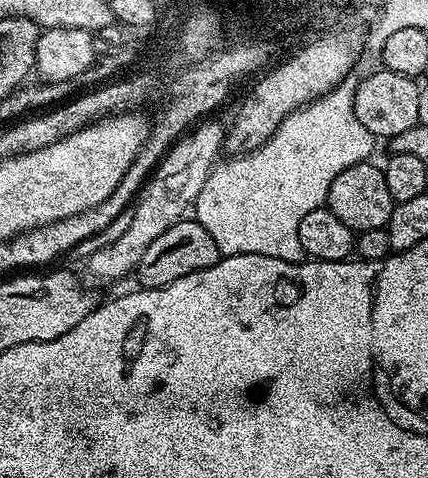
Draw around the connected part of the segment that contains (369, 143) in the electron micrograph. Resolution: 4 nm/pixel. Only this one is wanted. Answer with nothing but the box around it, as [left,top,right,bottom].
[192,79,376,263]

